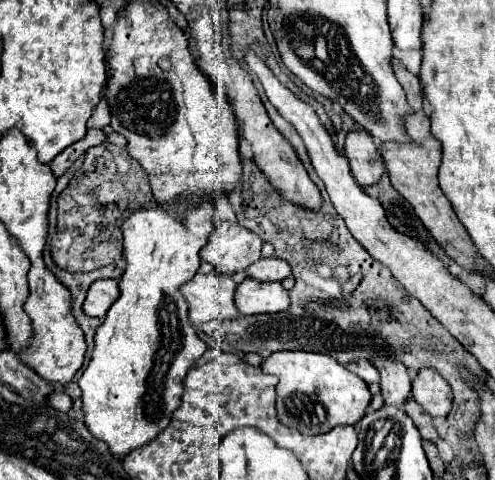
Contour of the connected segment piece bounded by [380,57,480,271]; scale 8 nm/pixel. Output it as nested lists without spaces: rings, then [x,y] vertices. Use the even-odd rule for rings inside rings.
[[[392,57],[392,67],[396,73],[396,79],[402,83],[408,103],[412,107],[414,113],[404,117],[404,129],[410,137],[408,143],[400,143],[400,141],[382,141],[380,143],[380,161],[384,165],[384,169],[390,175],[390,181],[394,185],[394,189],[414,207],[416,215],[420,217],[420,221],[424,223],[424,227],[428,229],[428,233],[434,237],[434,241],[442,247],[442,251],[452,257],[458,265],[476,271],[478,269],[478,251],[470,239],[470,235],[466,233],[466,229],[462,227],[460,219],[456,217],[450,201],[446,199],[446,195],[442,193],[440,185],[438,185],[438,167],[442,163],[442,145],[438,139],[432,137],[430,133],[430,119],[424,113],[424,93],[422,93],[422,85],[420,85],[420,77],[410,73],[404,63],[396,57]]]

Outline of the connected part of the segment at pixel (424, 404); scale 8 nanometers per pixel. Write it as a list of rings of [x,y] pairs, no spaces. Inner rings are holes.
[[[422,369],[412,381],[412,397],[428,417],[448,417],[452,405],[450,385],[436,369]]]

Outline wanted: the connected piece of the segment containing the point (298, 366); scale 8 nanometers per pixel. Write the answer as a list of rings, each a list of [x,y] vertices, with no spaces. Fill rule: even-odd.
[[[276,351],[264,359],[262,371],[280,379],[276,385],[276,409],[280,421],[306,435],[326,433],[336,425],[356,425],[372,399],[368,385],[356,373],[348,371],[334,357],[322,353]]]

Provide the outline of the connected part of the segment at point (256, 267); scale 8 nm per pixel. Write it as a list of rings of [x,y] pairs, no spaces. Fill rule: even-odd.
[[[268,257],[248,265],[244,271],[248,277],[258,281],[282,281],[290,275],[290,265],[278,257]]]

